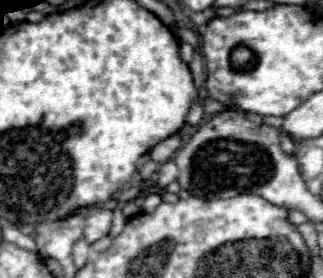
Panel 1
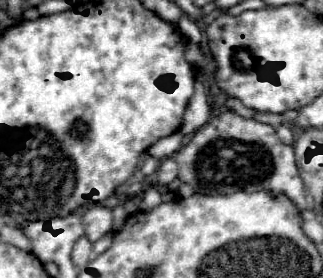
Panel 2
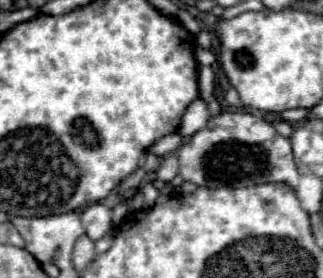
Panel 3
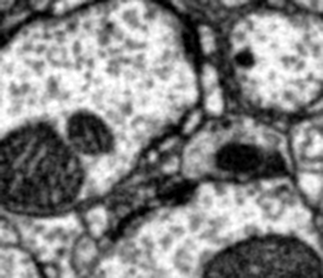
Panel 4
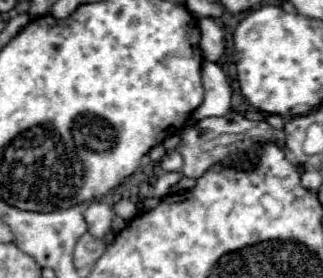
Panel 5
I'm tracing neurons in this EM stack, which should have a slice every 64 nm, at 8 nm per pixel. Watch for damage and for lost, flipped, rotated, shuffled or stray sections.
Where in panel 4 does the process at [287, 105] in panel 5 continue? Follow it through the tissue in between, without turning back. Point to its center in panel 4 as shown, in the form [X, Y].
[283, 62]

